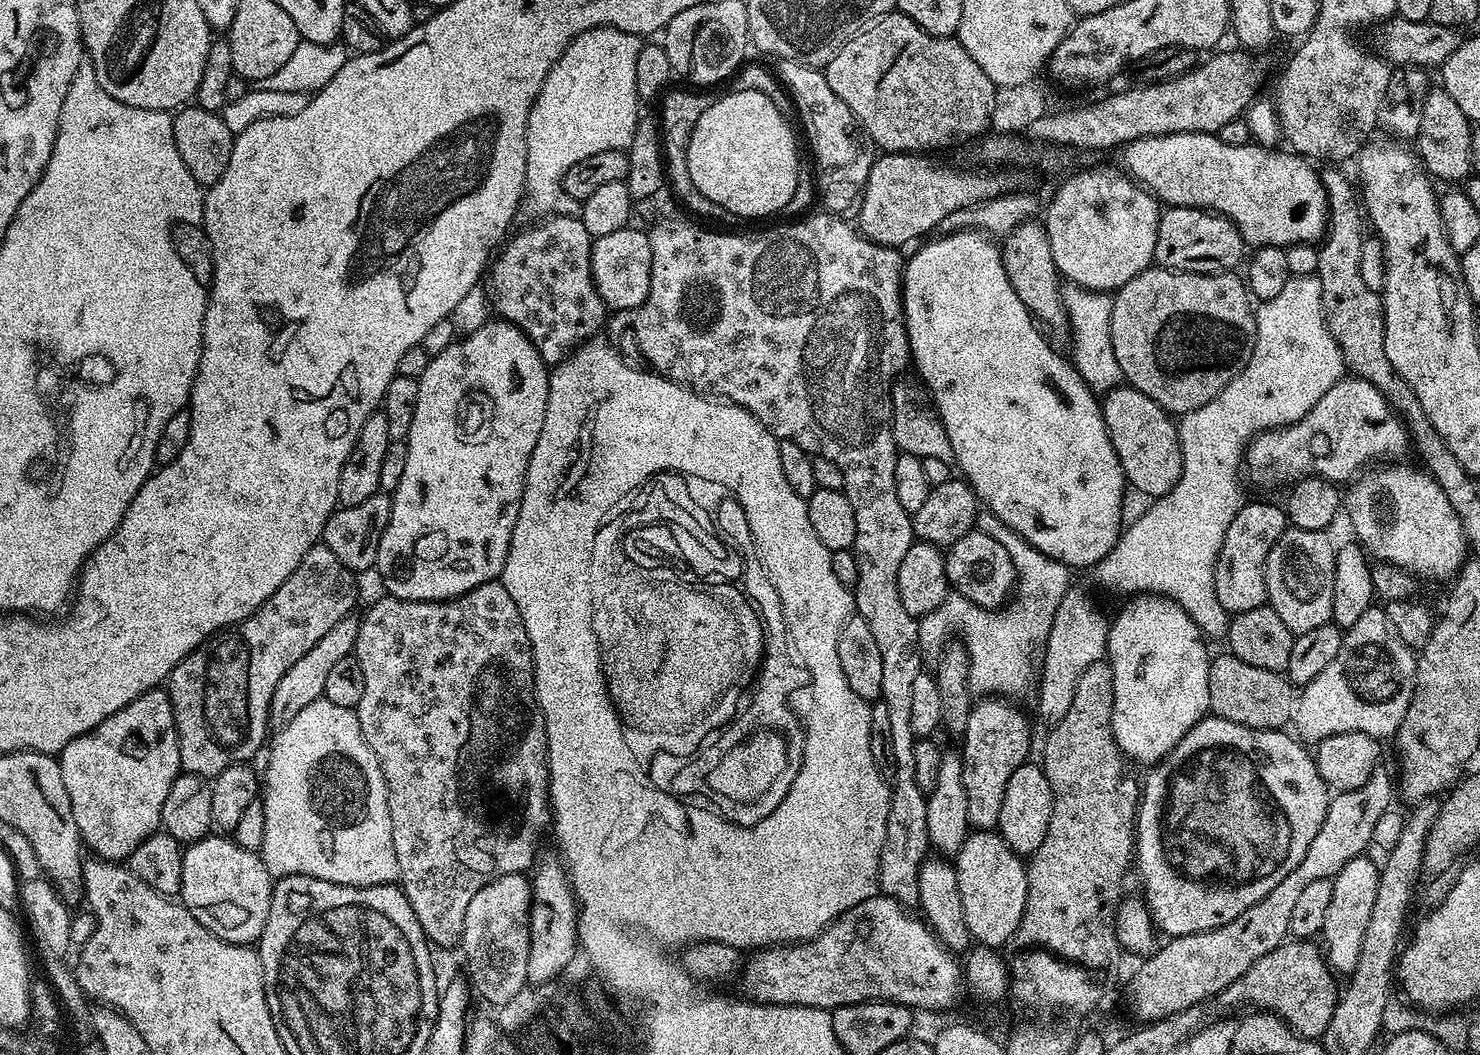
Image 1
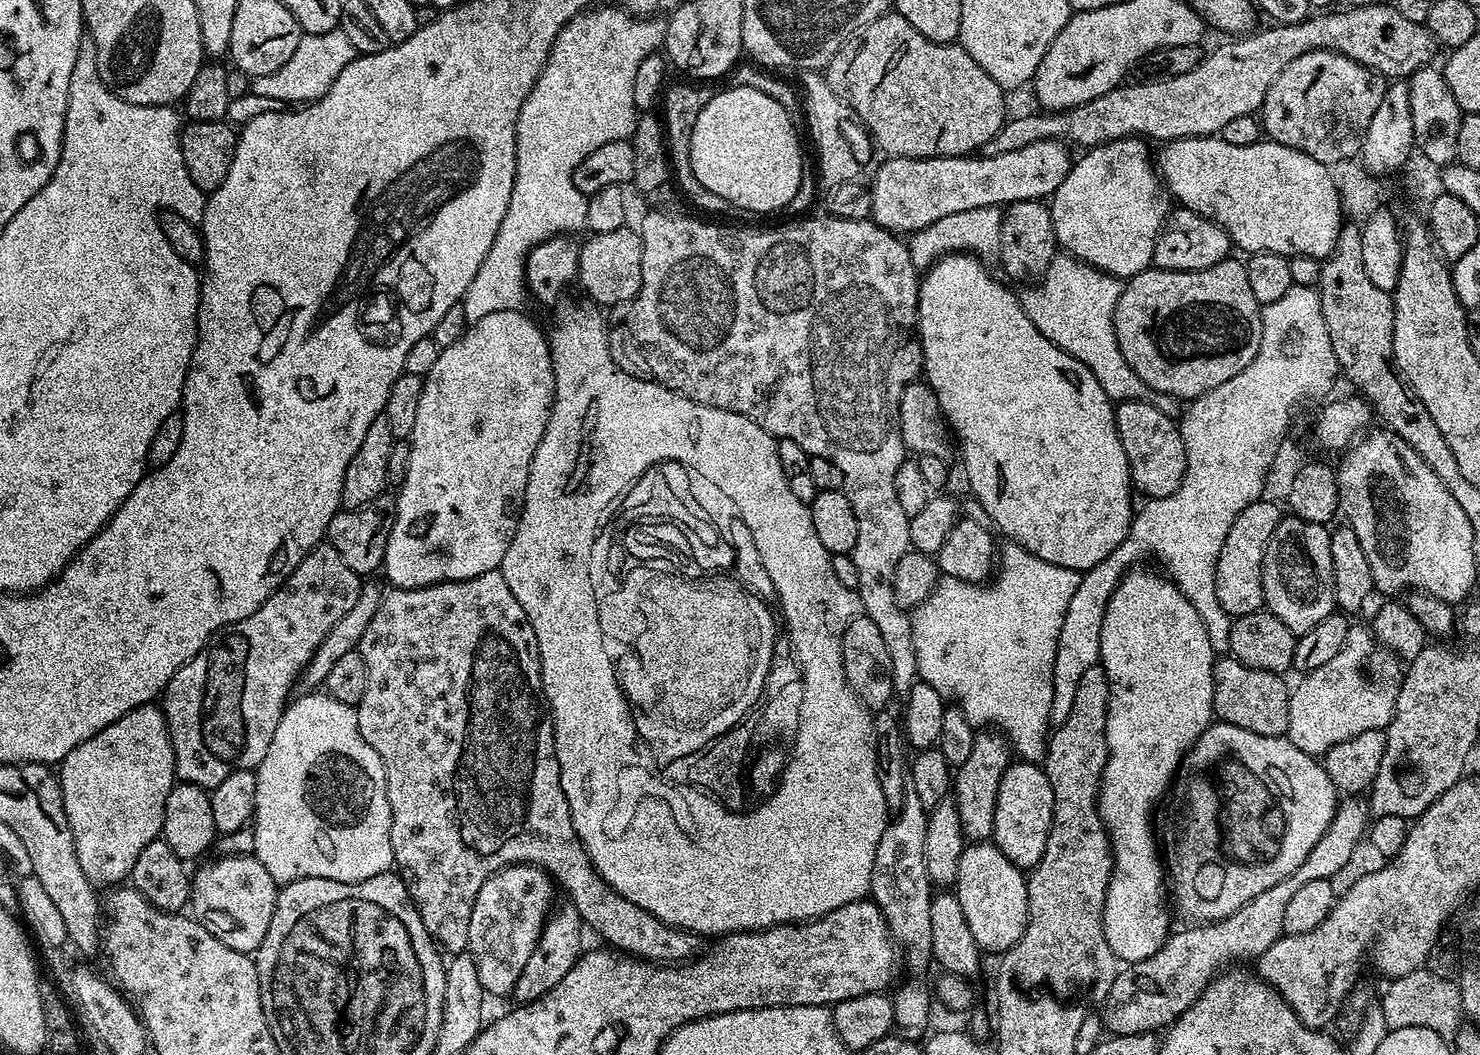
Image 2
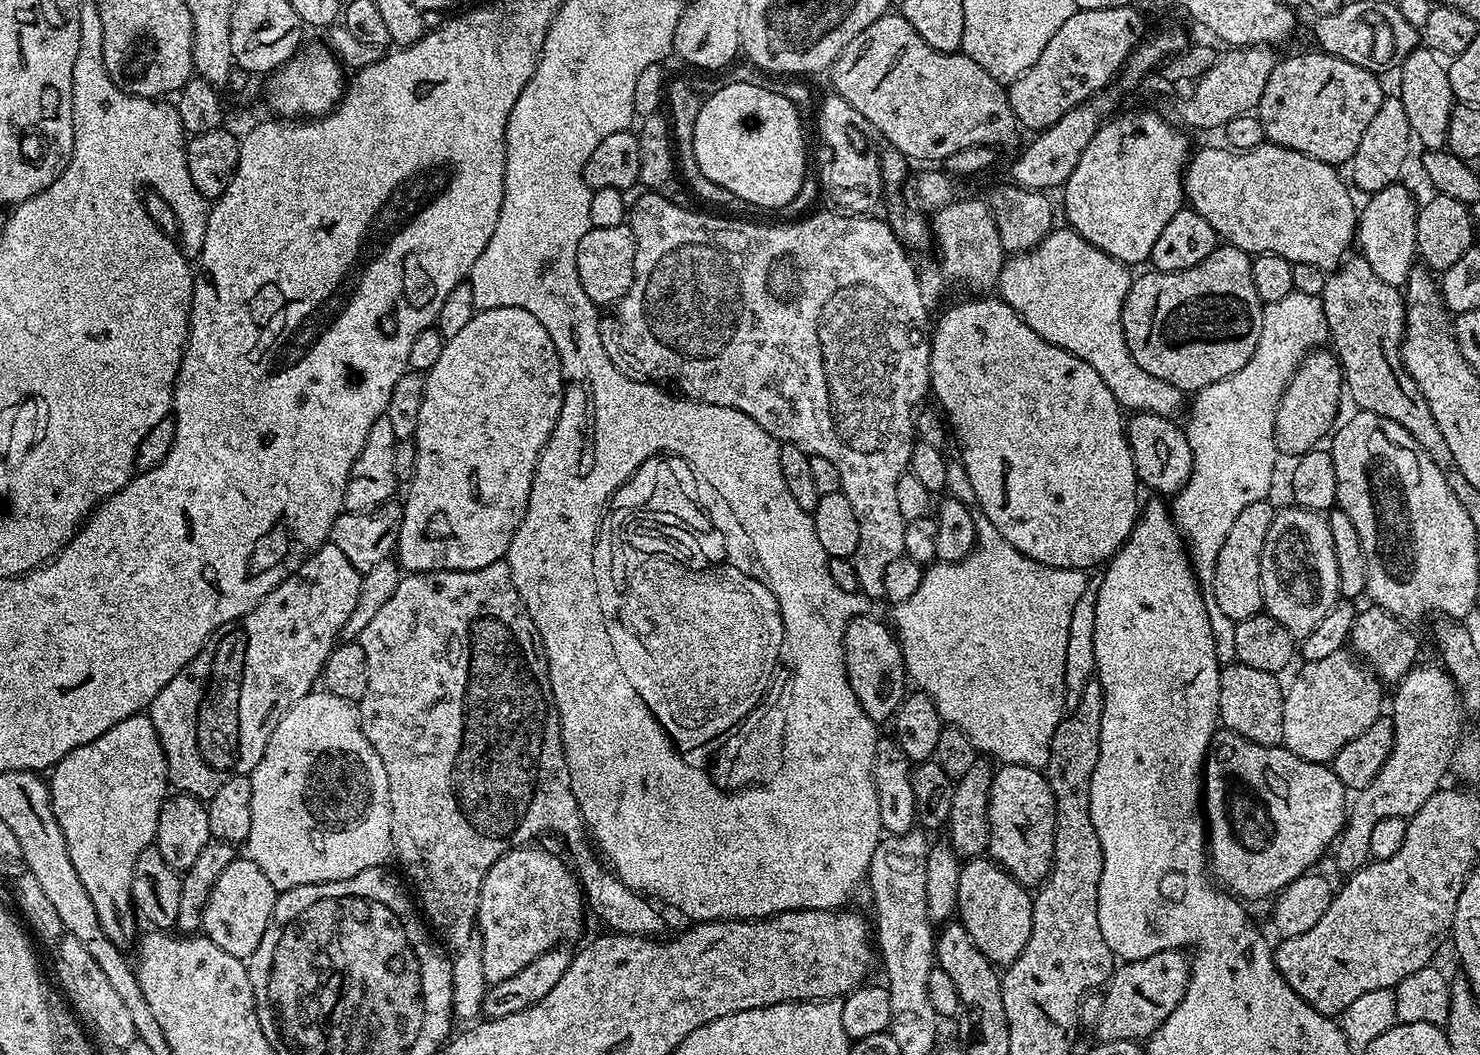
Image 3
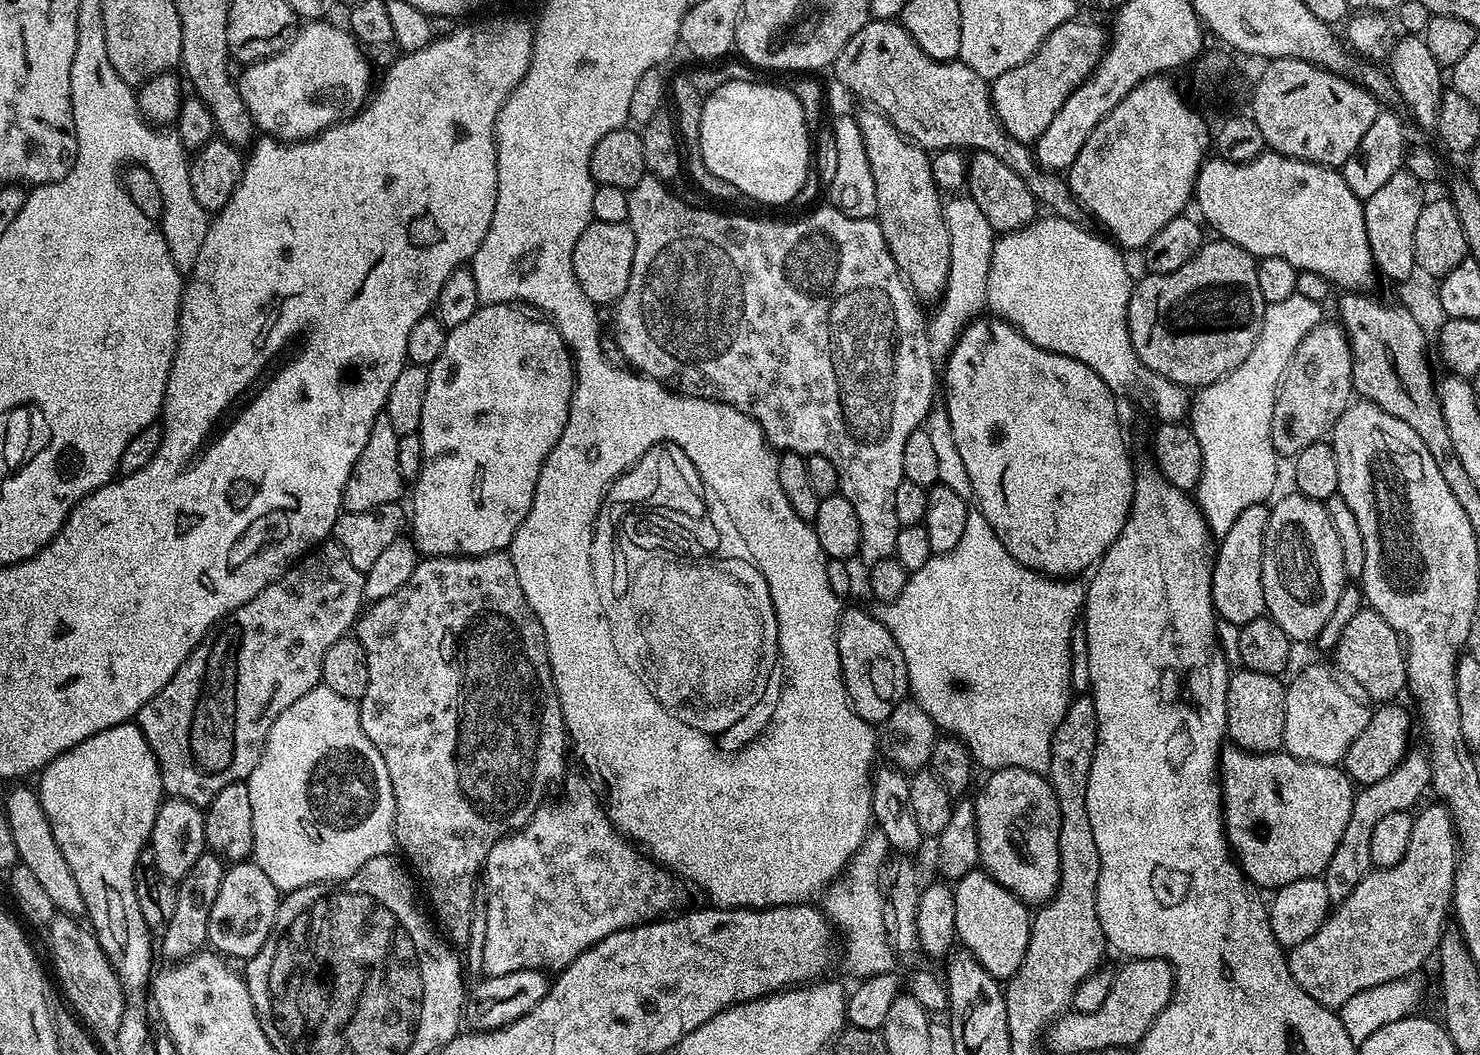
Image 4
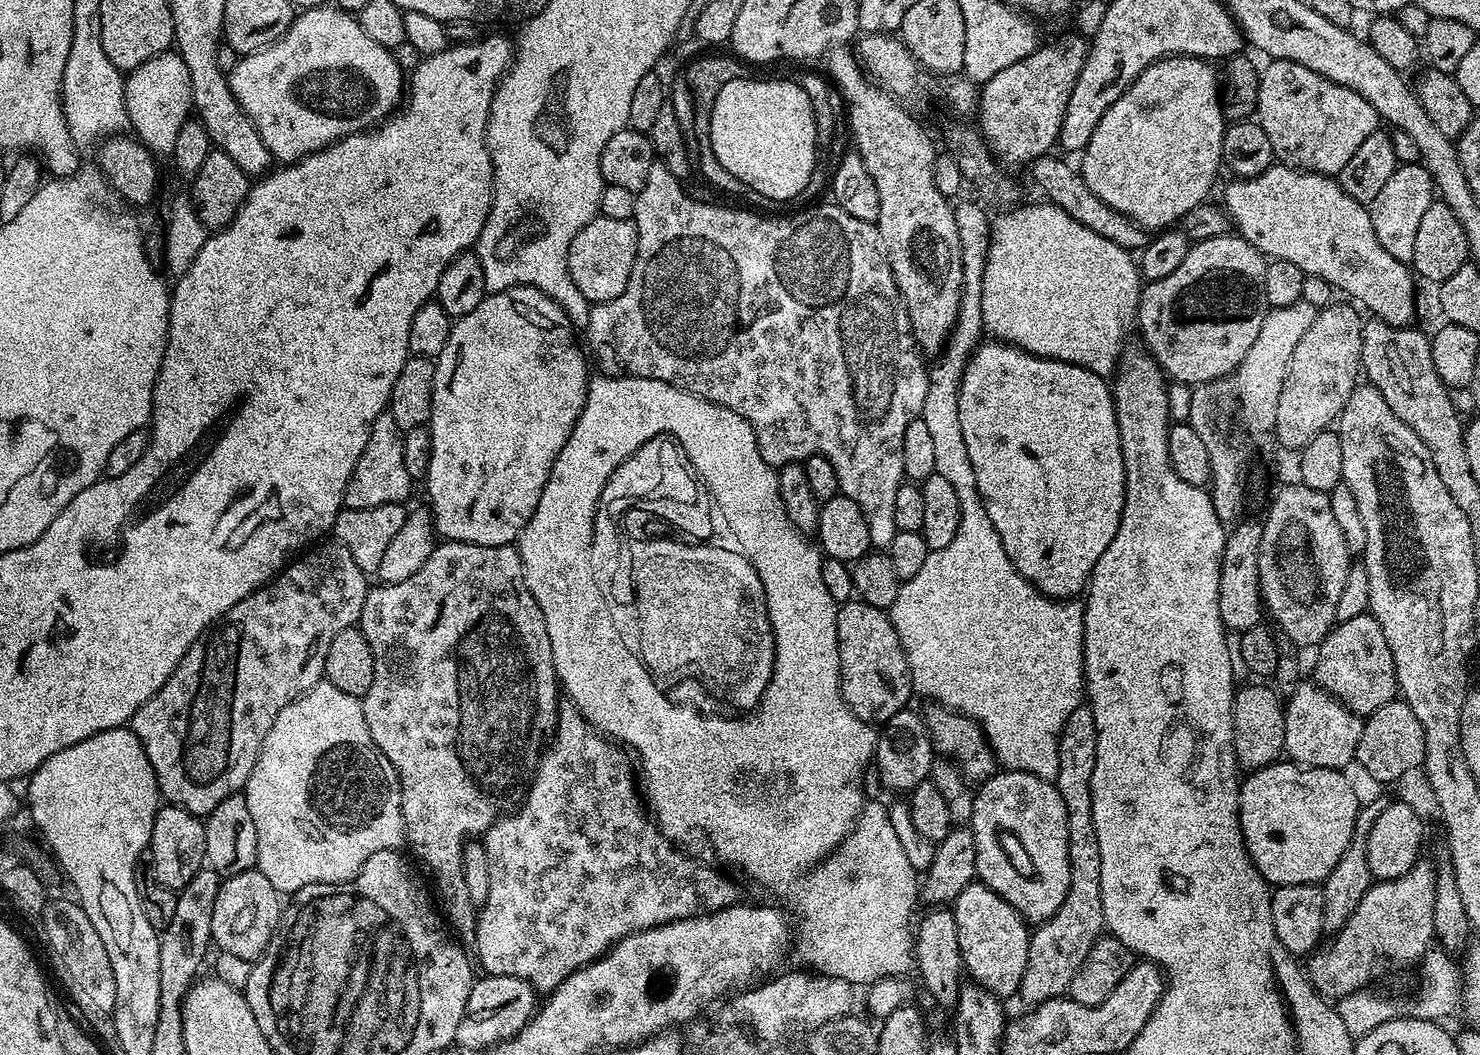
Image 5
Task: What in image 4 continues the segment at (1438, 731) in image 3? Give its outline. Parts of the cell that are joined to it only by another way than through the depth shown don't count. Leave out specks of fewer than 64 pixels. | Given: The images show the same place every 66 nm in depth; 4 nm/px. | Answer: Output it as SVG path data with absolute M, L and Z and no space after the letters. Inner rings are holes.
M1412 750L1404 755L1402 762L1393 772L1382 778L1382 782L1365 784L1353 795L1350 822L1346 822L1346 831L1338 842L1338 850L1334 850L1334 858L1330 858L1322 873L1326 894L1330 894L1333 905L1341 904L1346 898L1350 898L1358 882L1362 882L1362 878L1366 878L1368 873L1373 871L1370 838L1374 834L1374 826L1378 826L1379 820L1386 818L1386 814L1415 809L1421 803L1419 800L1423 798L1424 791L1429 791L1431 782L1432 767L1427 755L1423 751Z

